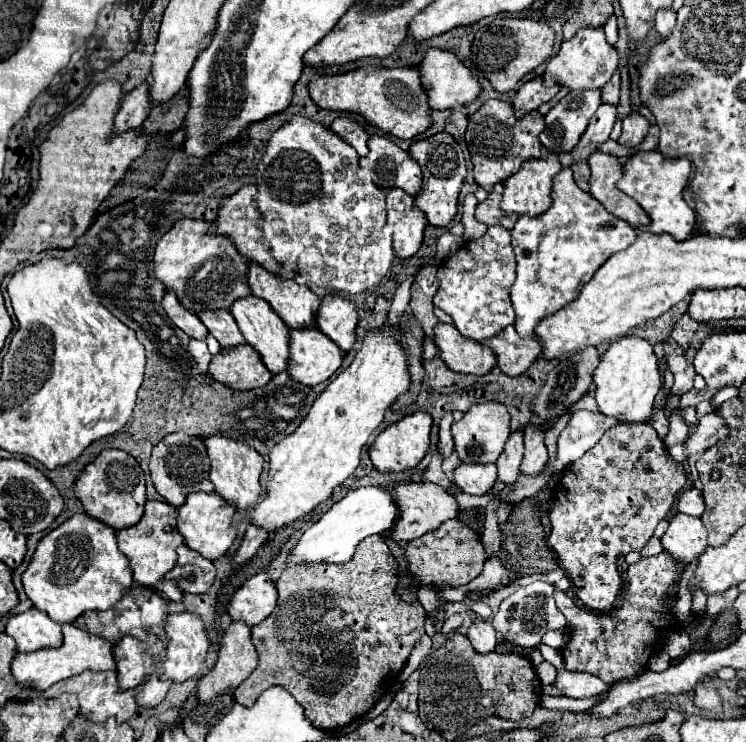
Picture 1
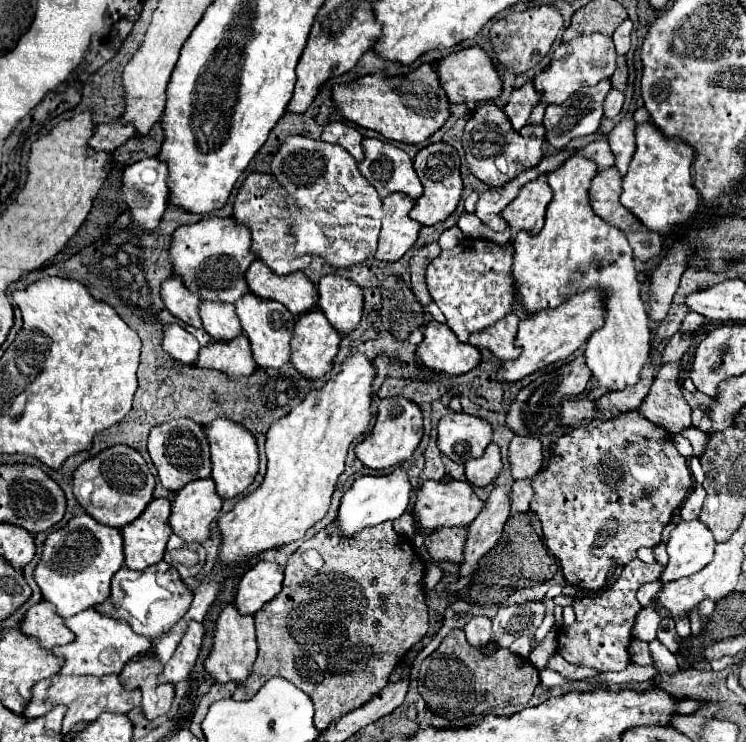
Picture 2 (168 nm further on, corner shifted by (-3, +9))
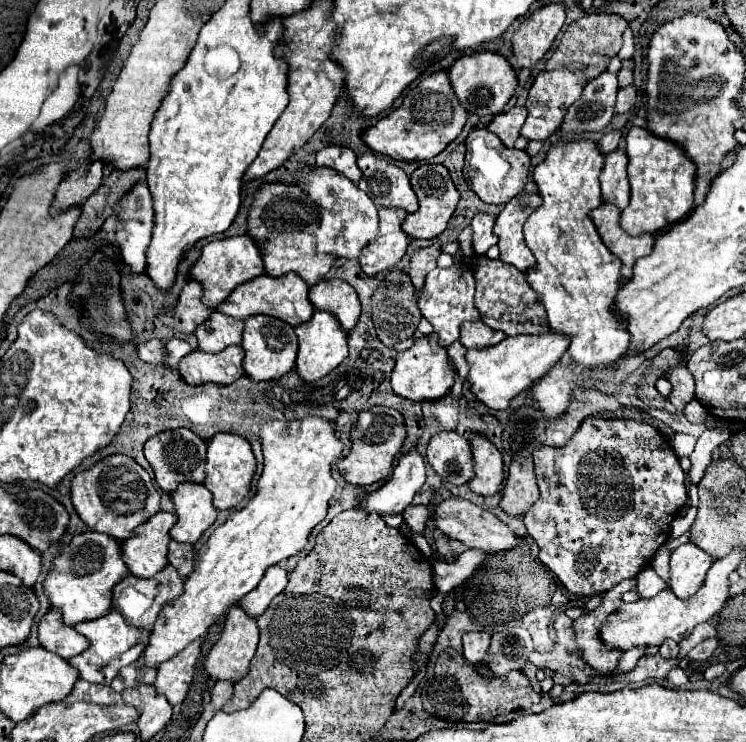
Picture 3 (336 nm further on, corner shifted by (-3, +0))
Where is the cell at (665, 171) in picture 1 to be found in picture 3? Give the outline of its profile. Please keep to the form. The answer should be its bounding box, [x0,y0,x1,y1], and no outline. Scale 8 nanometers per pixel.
[621,128,695,234]

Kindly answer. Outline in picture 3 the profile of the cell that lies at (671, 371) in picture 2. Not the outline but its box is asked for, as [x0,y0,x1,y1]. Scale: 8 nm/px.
[665,362,695,412]

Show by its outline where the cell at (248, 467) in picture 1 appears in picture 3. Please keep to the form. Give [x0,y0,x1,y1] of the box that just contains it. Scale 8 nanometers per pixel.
[205,432,257,510]

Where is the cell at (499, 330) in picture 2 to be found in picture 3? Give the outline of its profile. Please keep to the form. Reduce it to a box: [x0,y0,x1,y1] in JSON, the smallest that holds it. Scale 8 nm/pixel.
[459,322,507,348]

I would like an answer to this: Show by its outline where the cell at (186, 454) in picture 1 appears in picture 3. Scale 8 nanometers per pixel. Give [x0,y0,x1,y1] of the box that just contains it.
[145,428,207,494]

